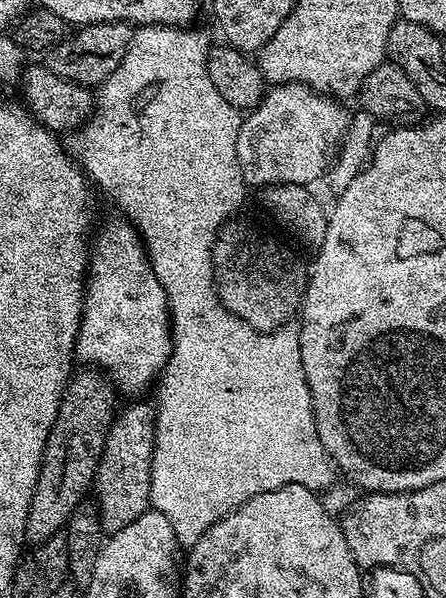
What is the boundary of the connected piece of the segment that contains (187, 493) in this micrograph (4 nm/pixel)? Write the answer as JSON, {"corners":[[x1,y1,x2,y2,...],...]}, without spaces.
{"corners":[[147,24,138,27,131,38,131,46,127,50,127,54,123,54,123,62,119,62,119,66,115,66,115,70,107,77,105,83,100,85,99,91,95,96,95,107,93,115,81,125,80,128,68,133,67,136,67,151,70,156,74,157,78,164,85,169,86,175,90,181,98,189,106,188,107,191,113,195,115,203,121,206,120,212,124,219,128,220,130,224,136,228,137,233,140,234,145,245,145,253,149,256,149,265,153,267,155,278,159,278,159,282,164,286,167,294,167,302,169,303,169,318,171,327,173,329,173,349,169,355,169,361,165,364,165,371,159,377,159,383,156,385,155,393,157,392,157,400,155,399,155,407,157,409,157,429,153,435,153,461,151,462,151,494,149,495,149,502,152,511,163,514,163,518,167,518,167,522,171,522,171,530,175,530,175,538,178,545,182,549,188,550,193,547,195,542,199,542,199,538,203,538,203,534,207,534,207,530,211,526,215,526,215,522,219,522,227,514,231,514,239,506,243,506,249,501,252,496,259,494,267,494,271,490,279,490,288,484,298,484,299,486,307,486,314,490,322,490,321,488,329,488,333,484,333,472,335,476,335,465,330,460,327,450,323,446,323,442,319,438,319,430,315,426,315,414,313,413,313,399,311,398,311,390,307,386,307,378,303,370,303,354,301,353,301,333,296,327,286,326,284,328,276,328,273,332,256,332,251,326,247,326,247,322,243,322,235,314,231,314,225,309,225,305,221,303,221,296,217,292,217,286,213,278,213,246,215,238,221,235,221,227,233,217,238,215,237,212,241,208,241,203,245,200,245,188,247,189,247,181,245,175,241,172,239,166,239,158,237,157,237,139,239,138,239,130,241,129,241,122,243,119,242,113,238,109,231,106,231,102,227,102,227,98,223,98,223,94,219,94,219,90,215,90,215,82,211,82,209,71,207,70,207,58,209,57,209,50,211,41,205,32,200,32,197,26,178,26,175,24]]}

